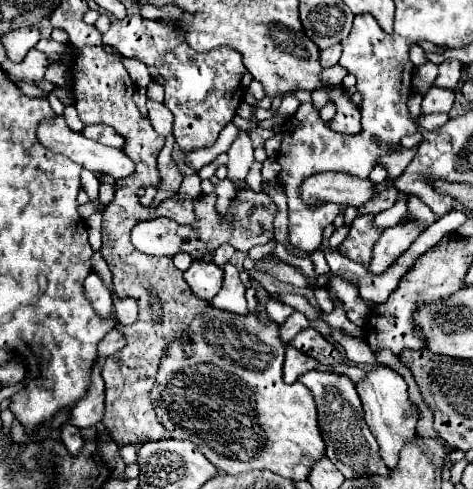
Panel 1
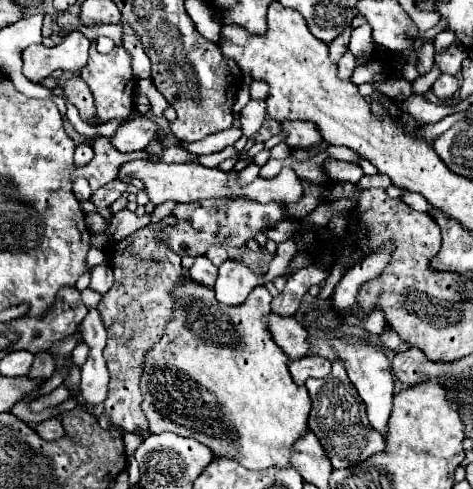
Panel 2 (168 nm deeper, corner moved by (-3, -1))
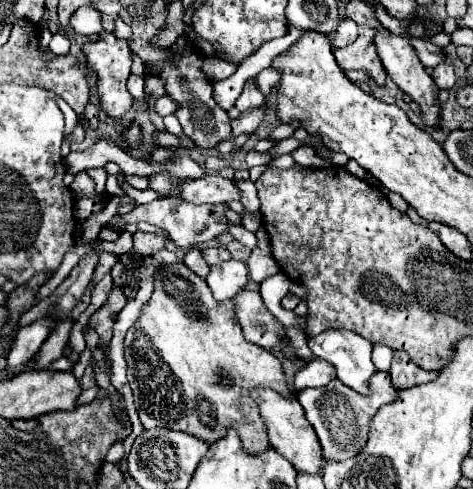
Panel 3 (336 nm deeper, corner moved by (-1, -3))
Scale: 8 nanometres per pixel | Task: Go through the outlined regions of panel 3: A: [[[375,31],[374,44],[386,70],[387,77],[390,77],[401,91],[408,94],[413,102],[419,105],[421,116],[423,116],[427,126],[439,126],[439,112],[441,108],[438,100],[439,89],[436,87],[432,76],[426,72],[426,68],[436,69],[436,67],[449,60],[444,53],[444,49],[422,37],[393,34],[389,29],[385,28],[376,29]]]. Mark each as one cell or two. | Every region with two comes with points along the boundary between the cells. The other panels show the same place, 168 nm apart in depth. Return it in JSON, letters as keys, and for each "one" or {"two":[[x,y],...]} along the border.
{"A":{"two":[[412,37],[410,40],[411,45],[415,50],[417,58],[425,68]]}}

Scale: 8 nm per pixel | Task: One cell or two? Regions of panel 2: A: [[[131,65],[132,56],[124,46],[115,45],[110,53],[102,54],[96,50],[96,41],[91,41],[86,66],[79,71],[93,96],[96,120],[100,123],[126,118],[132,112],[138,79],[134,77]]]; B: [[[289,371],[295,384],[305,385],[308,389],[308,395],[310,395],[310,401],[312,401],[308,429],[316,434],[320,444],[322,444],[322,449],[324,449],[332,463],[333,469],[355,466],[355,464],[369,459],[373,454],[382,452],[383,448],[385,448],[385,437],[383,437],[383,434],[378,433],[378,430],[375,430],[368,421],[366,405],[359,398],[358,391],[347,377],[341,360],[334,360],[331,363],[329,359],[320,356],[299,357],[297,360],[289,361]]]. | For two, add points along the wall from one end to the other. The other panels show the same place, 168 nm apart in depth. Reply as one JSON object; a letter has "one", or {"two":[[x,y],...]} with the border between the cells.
{"A":"one","B":{"two":[[331,363],[328,375],[318,378],[310,377],[305,384]]}}

